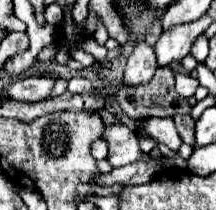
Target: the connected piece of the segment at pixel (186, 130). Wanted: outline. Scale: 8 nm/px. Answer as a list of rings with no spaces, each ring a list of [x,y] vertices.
[[[173,116],[173,122],[179,130],[181,140],[195,148],[195,120],[191,116]]]

